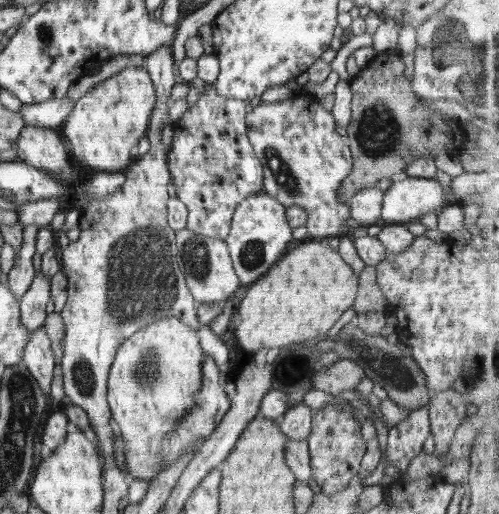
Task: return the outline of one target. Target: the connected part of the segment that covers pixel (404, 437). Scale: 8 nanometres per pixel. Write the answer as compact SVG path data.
M428 405L411 411L407 418L398 422L396 429L389 429L383 458L373 473L366 477L366 485L381 485L385 468L389 464L396 466L400 476L404 476L413 458L422 452L423 444L431 432Z

